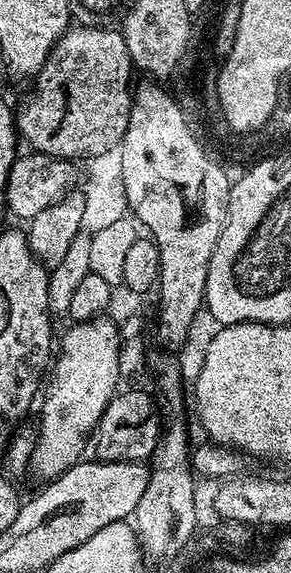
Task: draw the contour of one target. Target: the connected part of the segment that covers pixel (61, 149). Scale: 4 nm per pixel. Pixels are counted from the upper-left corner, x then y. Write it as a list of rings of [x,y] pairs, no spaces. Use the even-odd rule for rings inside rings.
[[[71,28],[58,40],[54,46],[50,57],[44,63],[44,67],[33,78],[34,90],[30,93],[30,98],[19,108],[16,113],[16,129],[20,134],[21,140],[26,141],[31,150],[39,153],[47,153],[50,157],[59,159],[75,159],[74,157],[102,157],[109,149],[117,150],[122,143],[122,137],[126,133],[126,128],[130,122],[130,110],[132,108],[132,81],[130,85],[130,73],[132,74],[132,62],[128,55],[128,47],[124,43],[121,32],[114,29],[77,29]]]

